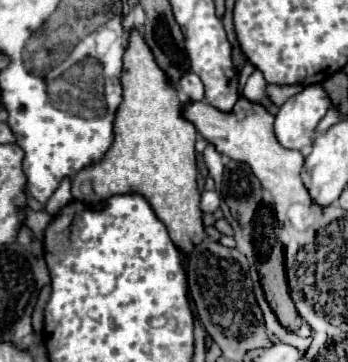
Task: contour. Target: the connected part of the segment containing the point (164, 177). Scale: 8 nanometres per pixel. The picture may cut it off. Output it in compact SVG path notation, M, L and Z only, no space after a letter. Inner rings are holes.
M132 29L128 35L128 47L124 51L124 69L122 69L122 103L116 111L114 119L114 141L106 155L72 177L72 197L86 201L94 207L100 205L110 195L116 193L140 193L144 195L158 219L166 225L170 239L182 249L184 253L190 251L196 243L204 241L204 225L202 225L202 211L200 211L200 195L196 187L196 157L194 157L194 141L196 141L196 127L182 117L184 103L178 99L176 89L168 81L168 75L156 65L150 47L144 43L138 29ZM82 185L90 185L88 195Z

